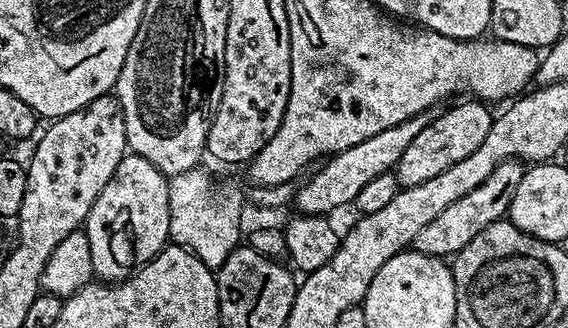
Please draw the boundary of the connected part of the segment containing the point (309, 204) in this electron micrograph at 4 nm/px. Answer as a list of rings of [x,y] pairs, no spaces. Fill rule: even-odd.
[[[427,109],[419,113],[417,117],[406,119],[394,127],[386,127],[386,131],[378,131],[378,135],[370,135],[370,139],[362,139],[362,143],[354,143],[354,147],[331,156],[324,163],[326,165],[321,164],[319,166],[321,169],[297,193],[295,190],[294,201],[296,197],[297,210],[300,213],[308,213],[311,217],[323,217],[332,215],[335,209],[340,209],[343,205],[351,206],[355,202],[358,191],[362,191],[362,187],[366,187],[366,183],[372,182],[373,179],[378,179],[378,175],[395,170],[396,164],[402,159],[402,155],[406,155],[406,147],[410,147],[410,142],[421,133],[422,127],[426,127],[432,122],[433,116],[433,110]]]

